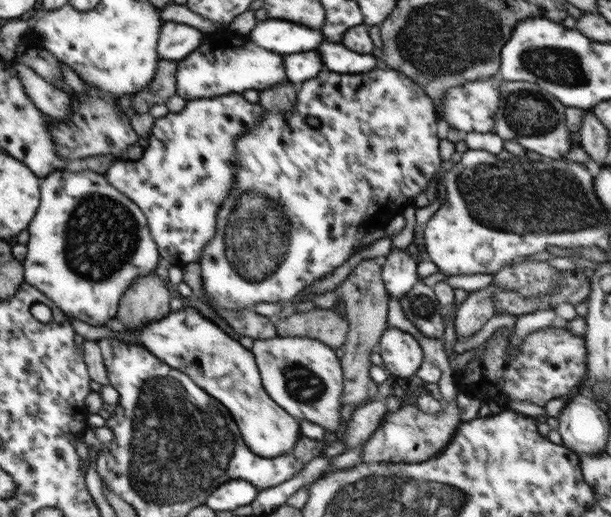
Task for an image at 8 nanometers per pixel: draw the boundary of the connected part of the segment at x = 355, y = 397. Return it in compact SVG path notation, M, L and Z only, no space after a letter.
M377 258L362 259L350 275L332 291L315 295L310 293L303 296L304 301L317 303L320 309L330 309L337 300L344 300L348 318L348 333L344 342L345 355L340 359L343 372L343 405L361 406L379 392L379 385L371 380L369 370L372 368L370 355L376 344L380 342L383 331L389 327L387 323L387 302L389 302L382 279L382 266Z

